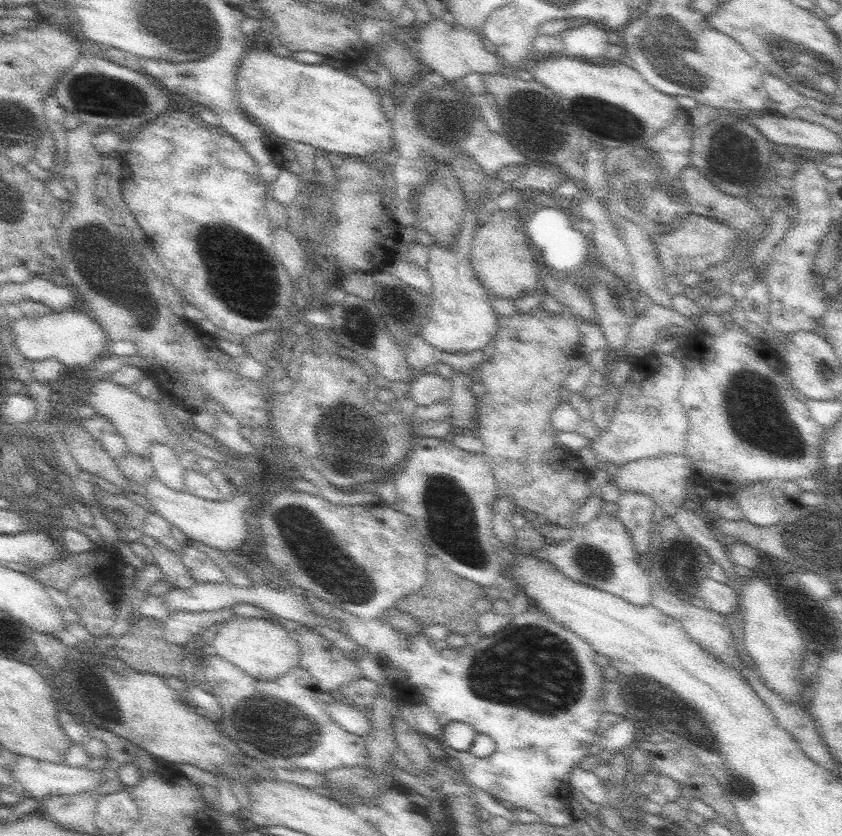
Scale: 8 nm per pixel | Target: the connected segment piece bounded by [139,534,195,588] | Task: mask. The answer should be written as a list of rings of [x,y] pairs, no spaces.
[[[141,534],[139,542],[149,548],[149,552],[151,552],[149,560],[153,560],[161,568],[163,580],[169,578],[175,588],[191,588],[191,586],[195,586],[195,580],[193,580],[189,568],[183,564],[183,560],[181,560],[181,556],[177,552],[169,550],[167,546],[157,542],[149,534]]]

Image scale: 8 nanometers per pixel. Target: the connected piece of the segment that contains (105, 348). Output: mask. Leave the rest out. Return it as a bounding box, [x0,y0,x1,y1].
[11,308,109,366]

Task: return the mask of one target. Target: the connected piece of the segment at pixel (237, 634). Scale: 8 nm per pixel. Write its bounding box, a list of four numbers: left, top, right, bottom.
[209,616,301,682]

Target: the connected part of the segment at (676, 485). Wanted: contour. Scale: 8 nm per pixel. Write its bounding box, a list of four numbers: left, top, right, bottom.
[609,454,693,518]

